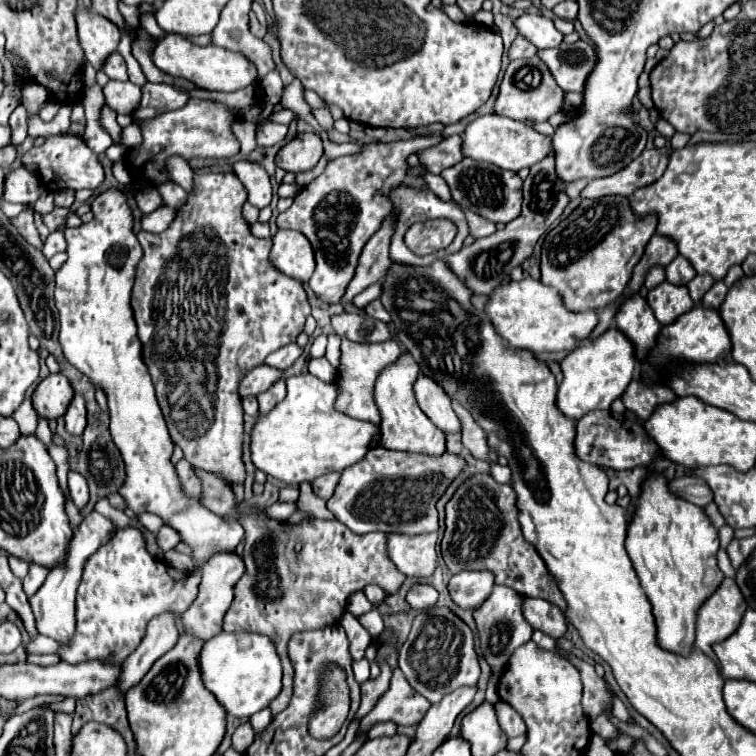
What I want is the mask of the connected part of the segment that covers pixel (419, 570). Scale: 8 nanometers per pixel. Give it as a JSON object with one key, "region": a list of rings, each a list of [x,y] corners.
{"region":[[[437,533],[387,535],[387,555],[407,577],[429,577],[437,567]]]}

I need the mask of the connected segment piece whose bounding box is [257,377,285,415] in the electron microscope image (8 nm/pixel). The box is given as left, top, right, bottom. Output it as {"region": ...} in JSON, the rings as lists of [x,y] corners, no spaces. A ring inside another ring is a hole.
{"region":[[[281,377],[279,381],[275,381],[265,393],[261,393],[257,397],[259,399],[259,413],[261,415],[269,413],[283,397],[285,397],[285,377]]]}

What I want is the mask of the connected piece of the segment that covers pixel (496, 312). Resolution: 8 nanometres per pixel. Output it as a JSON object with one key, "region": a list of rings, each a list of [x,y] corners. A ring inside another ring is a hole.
{"region":[[[531,277],[521,281],[507,281],[489,293],[485,313],[491,319],[497,335],[501,335],[511,347],[527,349],[531,353],[567,351],[579,345],[597,323],[597,313],[571,313],[559,303],[559,293]]]}

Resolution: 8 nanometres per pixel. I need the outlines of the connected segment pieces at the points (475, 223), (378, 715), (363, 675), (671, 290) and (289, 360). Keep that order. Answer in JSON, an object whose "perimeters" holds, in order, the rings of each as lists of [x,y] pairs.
{"perimeters":[[[[465,211],[467,215],[467,221],[469,221],[469,229],[471,229],[471,235],[475,239],[481,239],[481,237],[487,237],[487,235],[493,235],[497,229],[493,223],[487,223],[483,217],[477,217],[475,213],[471,211]]],[[[397,667],[397,669],[393,669],[389,689],[379,697],[375,707],[361,719],[357,737],[367,735],[369,729],[381,721],[417,725],[429,707],[431,705],[427,703],[427,699],[423,699],[419,693],[413,691],[413,687],[407,683],[407,679],[403,677],[403,673]]],[[[366,658],[359,661],[354,661],[352,664],[352,671],[355,680],[359,684],[362,684],[370,678],[370,662]]],[[[665,281],[649,291],[647,303],[661,325],[673,323],[677,317],[681,317],[693,307],[691,297],[687,295],[687,287],[675,287]]],[[[291,343],[291,345],[287,345],[287,347],[283,347],[283,349],[275,351],[275,353],[271,353],[271,355],[265,359],[265,365],[275,367],[275,369],[279,369],[279,371],[285,371],[285,369],[289,369],[289,367],[295,363],[295,359],[297,359],[301,353],[303,353],[303,351],[301,351],[295,343]]]]}

